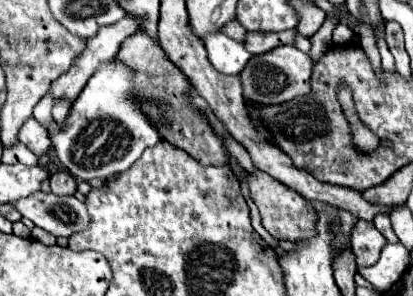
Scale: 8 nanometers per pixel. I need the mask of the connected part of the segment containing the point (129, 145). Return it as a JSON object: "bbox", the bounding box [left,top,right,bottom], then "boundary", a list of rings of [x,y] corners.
{"bbox":[51,58,161,180],"boundary":[[[111,58],[89,78],[83,92],[73,102],[65,124],[53,128],[51,140],[59,162],[77,180],[107,180],[109,176],[129,170],[145,148],[155,146],[161,140],[161,134],[143,112],[135,70],[119,58]]]}

